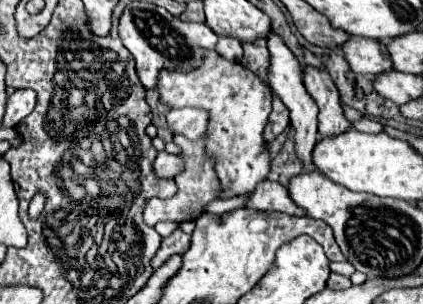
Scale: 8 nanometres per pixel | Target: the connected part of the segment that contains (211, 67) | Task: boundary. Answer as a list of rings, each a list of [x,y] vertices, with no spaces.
[[[203,51],[203,61],[193,71],[167,71],[161,69],[157,77],[159,101],[171,109],[199,107],[209,111],[205,131],[205,153],[215,165],[215,173],[221,181],[221,197],[229,199],[255,189],[255,185],[267,179],[271,169],[269,145],[263,137],[267,117],[271,113],[273,93],[253,71],[239,61],[229,61],[217,51]]]

